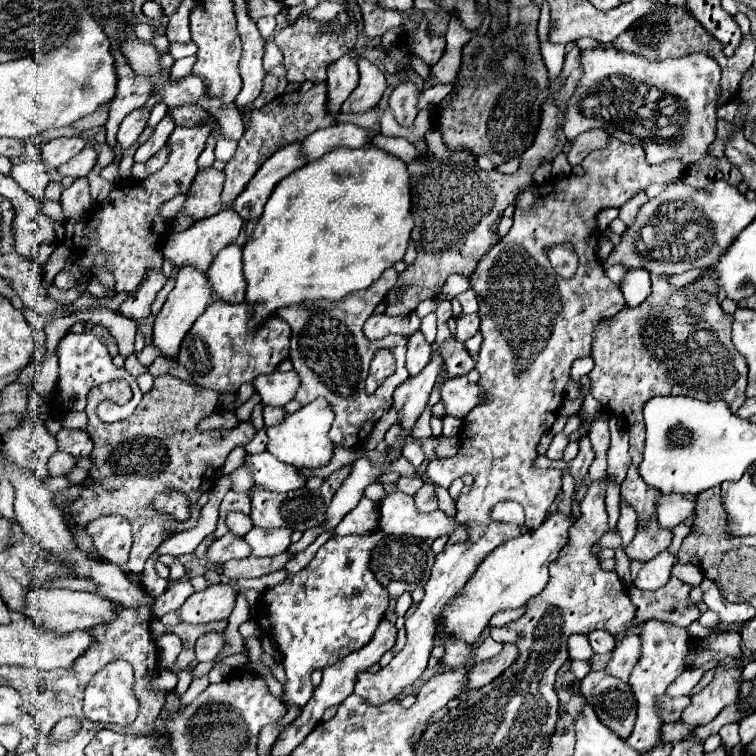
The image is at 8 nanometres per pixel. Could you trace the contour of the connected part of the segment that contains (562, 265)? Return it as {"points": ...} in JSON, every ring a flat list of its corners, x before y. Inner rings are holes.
{"points":[[572,244,553,246,548,251,548,258,551,266,556,270,556,274,560,274,564,278,570,278,578,268,578,258,574,256]]}

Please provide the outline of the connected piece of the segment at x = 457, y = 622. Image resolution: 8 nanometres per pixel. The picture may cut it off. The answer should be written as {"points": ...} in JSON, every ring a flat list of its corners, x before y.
{"points":[[554,512,544,520,544,524,538,530,524,532,518,538,512,538,494,548,478,566,476,574,466,582,462,592,442,612,440,624,444,626,444,632,448,636,458,636,468,644,474,644,480,632,488,626,492,614,496,614,498,610,520,608,538,592,542,592,548,580,548,564,558,556,558,552,568,542,570,528,574,526,574,522,576,516,572,512]]}

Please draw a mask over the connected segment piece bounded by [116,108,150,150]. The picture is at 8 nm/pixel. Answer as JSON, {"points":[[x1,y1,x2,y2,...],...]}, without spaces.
{"points":[[138,108,138,110,130,112,130,114,122,120,122,124,120,124,120,128,118,128,118,134,116,134,116,142,122,146,122,150,130,148,130,146,138,140,138,136,140,136,142,130,146,128,148,116,150,116,148,110]]}

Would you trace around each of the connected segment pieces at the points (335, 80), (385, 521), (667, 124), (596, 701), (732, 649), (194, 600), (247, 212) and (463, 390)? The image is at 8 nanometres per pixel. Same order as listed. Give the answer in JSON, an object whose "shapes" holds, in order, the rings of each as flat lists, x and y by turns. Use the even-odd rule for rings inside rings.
{"shapes":[[[350,50,340,60,330,64,326,84,328,84,328,106,330,112,340,112,342,102,352,94,352,88,358,84,358,52]],[[392,492,386,494,384,500,378,504,380,512,380,530,384,534,396,534,396,536,418,536,418,538,440,538,450,536,456,530,470,532,474,524,460,522,456,516,448,516,442,510,434,510,430,514,420,514,414,508,412,496,406,496,404,492]],[[594,48,582,50,580,64,584,68,584,76,580,78,574,96,566,104,564,134,568,140,592,128,604,128,610,136,624,144,640,142,648,164,678,160,684,168,690,168,708,156,708,148,716,138,716,112,720,100,720,66,714,58,706,54,690,54,676,60,652,62,644,56,614,48]],[[590,672,580,682,580,692,586,696,604,726,624,740,630,736,636,722,636,696,630,684,608,672]],[[734,632,712,634,706,638,692,638,688,646,688,656,684,658,686,668,702,668,710,660,722,662,728,656,742,656,742,638]],[[220,582,210,584,202,592,194,592,178,610,180,620,188,624,206,624,212,620,226,620,236,604,234,586]],[[302,142,286,144,282,150,276,150,270,160,266,160,260,170,254,174,254,178,248,182,244,192,236,198,234,210,244,218,260,216,264,210,264,204,268,202,274,186,292,174,294,170,302,168,308,160,302,156]],[[466,376,446,378,438,384,438,390,440,390,440,402,446,408,446,414,460,420,470,412,470,408,478,404,482,394,482,390,476,384,470,384]]]}

